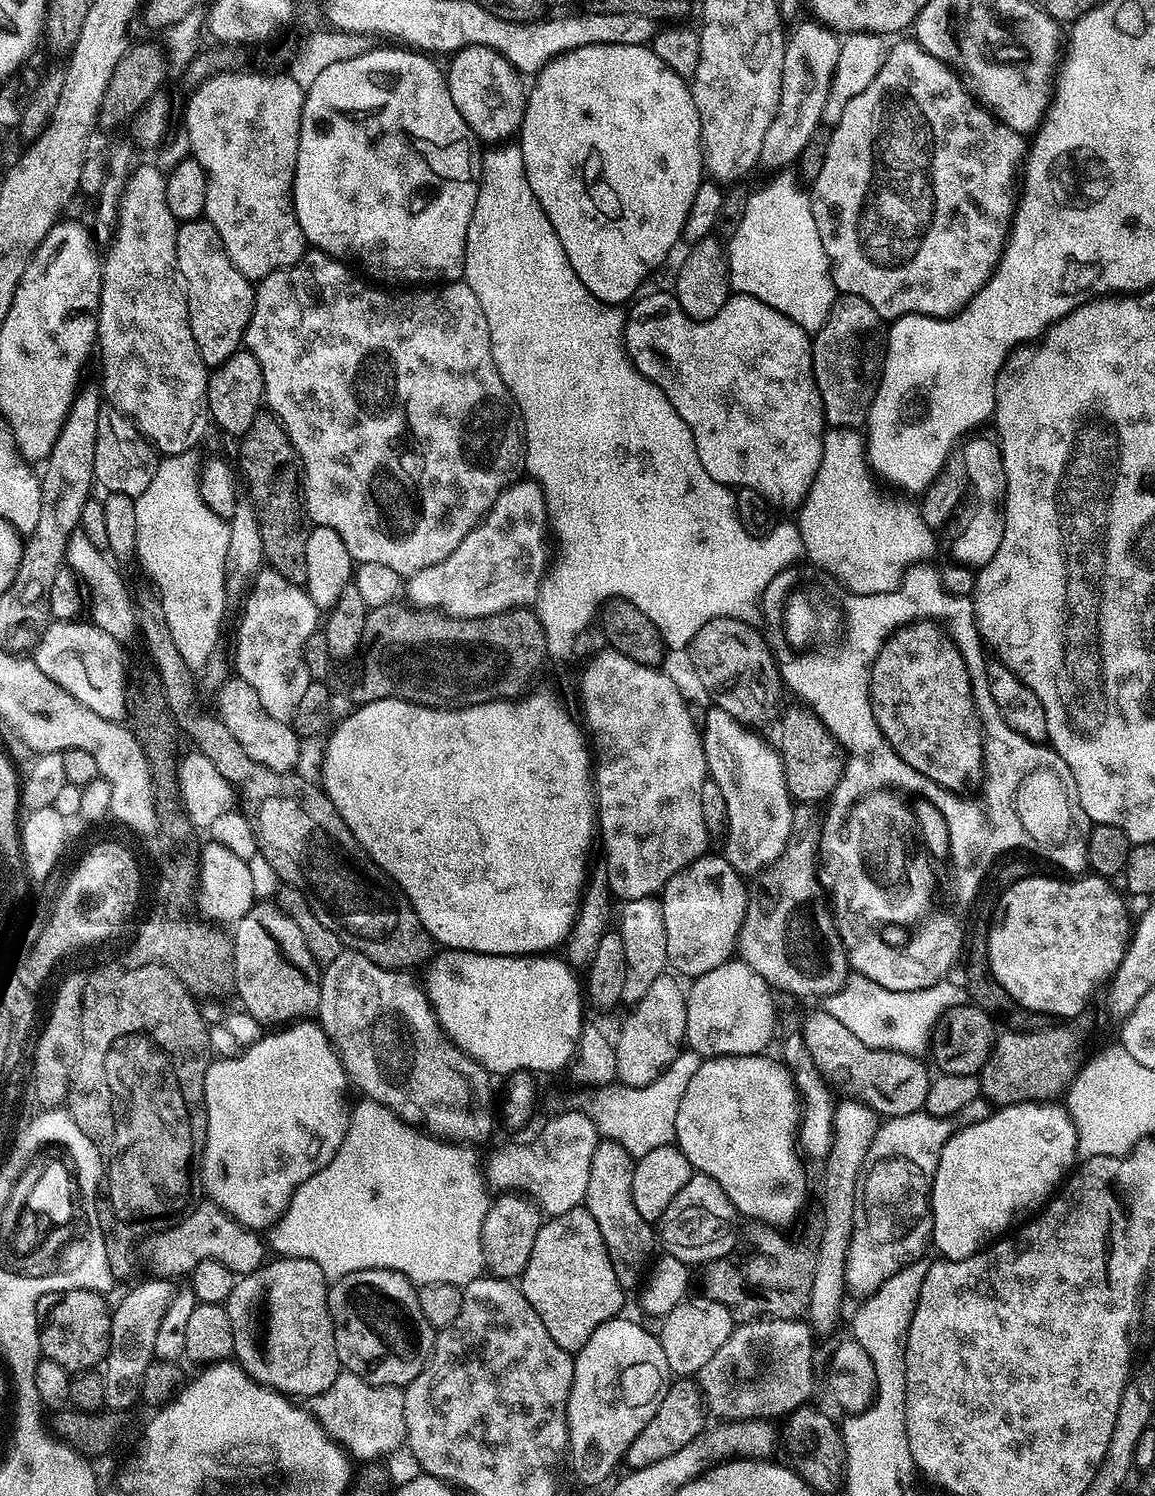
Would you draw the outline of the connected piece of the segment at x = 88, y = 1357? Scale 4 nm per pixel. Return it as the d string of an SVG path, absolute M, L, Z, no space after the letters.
M72 1288L49 1299L48 1309L45 1312L43 1309L40 1324L43 1359L58 1362L58 1366L65 1368L69 1374L90 1372L103 1365L112 1329L110 1304L104 1300L106 1299L101 1293L92 1292L89 1288Z

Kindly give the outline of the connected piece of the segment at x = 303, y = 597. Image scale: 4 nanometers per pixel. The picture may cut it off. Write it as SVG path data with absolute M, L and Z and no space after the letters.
M270 567L257 574L246 594L247 600L236 628L235 675L258 694L266 714L291 721L306 688L314 681L310 665L304 658L304 647L306 638L318 630L322 612L301 585L286 582L282 574Z

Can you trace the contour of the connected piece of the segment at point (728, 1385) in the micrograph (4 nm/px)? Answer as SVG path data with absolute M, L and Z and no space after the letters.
M780 1317L748 1320L748 1323L735 1325L730 1338L702 1366L696 1374L697 1384L705 1396L705 1405L720 1420L775 1418L791 1415L803 1407L814 1388L814 1342L815 1335L811 1325L801 1319L782 1319Z

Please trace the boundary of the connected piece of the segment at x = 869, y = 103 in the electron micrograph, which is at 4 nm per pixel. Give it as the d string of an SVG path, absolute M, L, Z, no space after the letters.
M908 38L889 47L886 62L882 62L878 74L874 74L874 82L870 82L870 86L866 86L866 90L862 90L858 98L850 98L850 102L846 102L846 110L842 110L842 118L831 129L826 143L826 162L822 162L818 178L811 181L810 195L818 238L822 238L822 246L828 255L832 283L836 285L837 293L860 296L870 302L870 306L874 306L884 322L910 314L947 318L963 310L974 298L974 294L978 294L978 290L982 290L982 286L986 286L986 282L996 273L1000 256L1008 243L1012 218L1016 214L1018 177L1026 160L1025 137L1010 130L1010 126L1006 126L988 109L978 104L964 89L960 77L944 61L930 55L915 39Z

